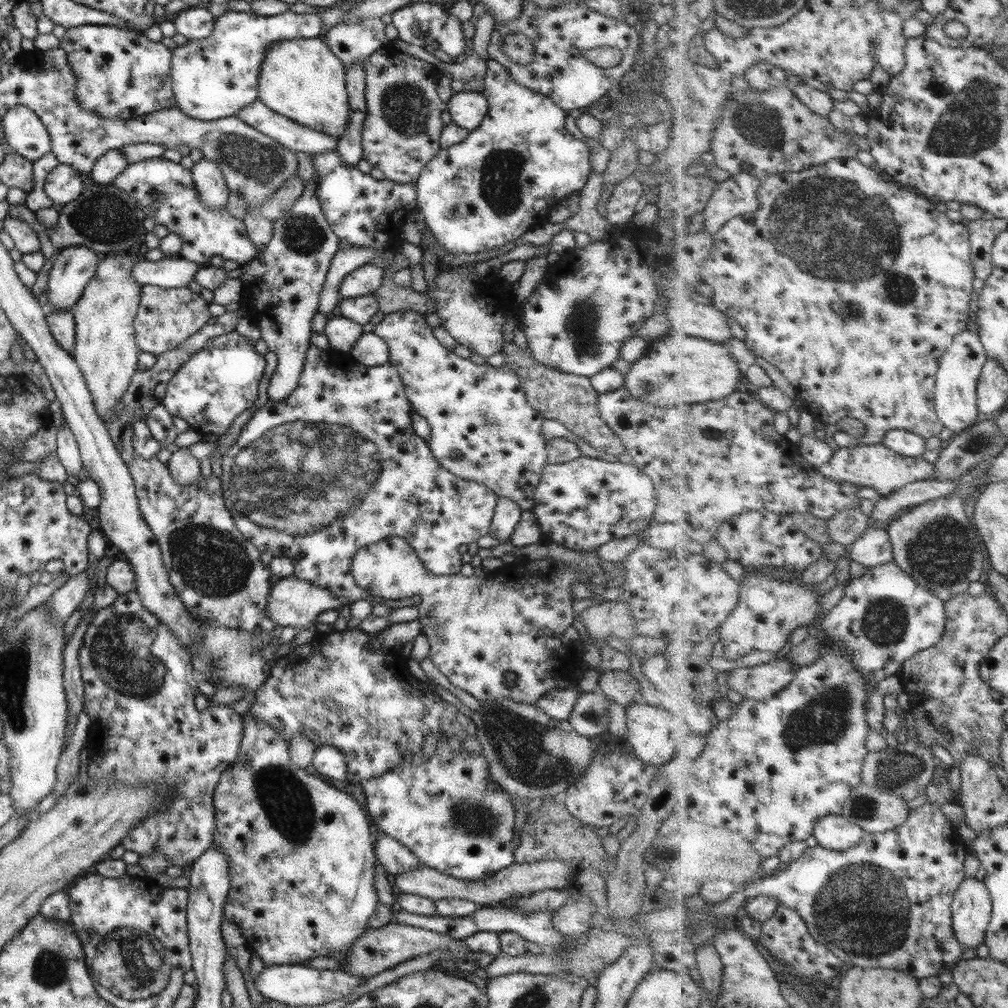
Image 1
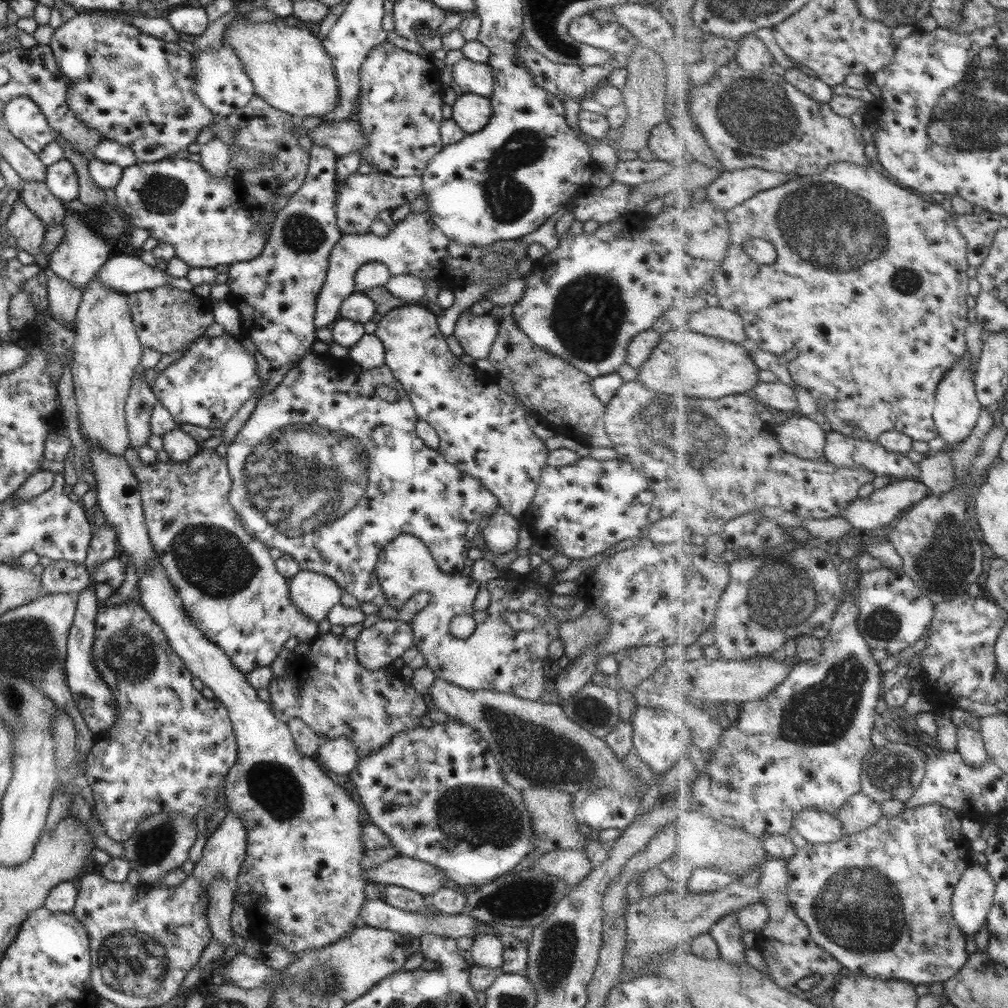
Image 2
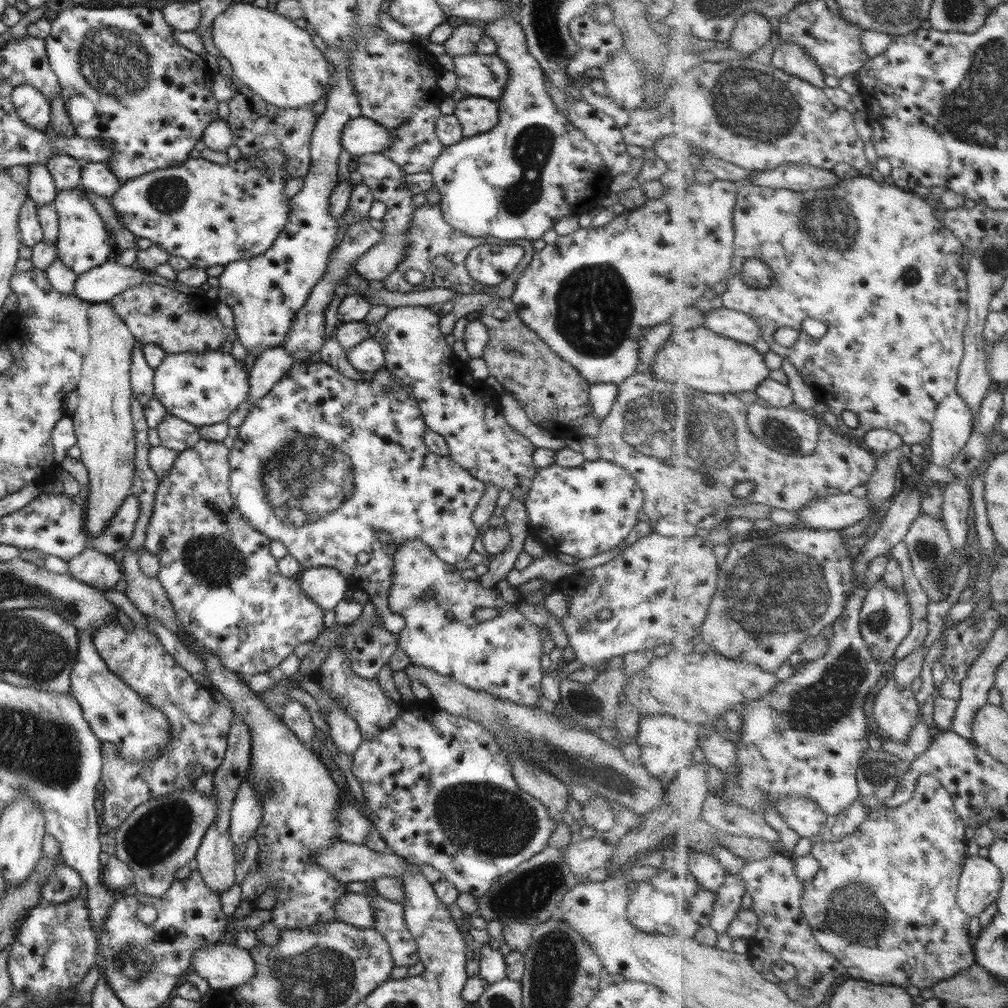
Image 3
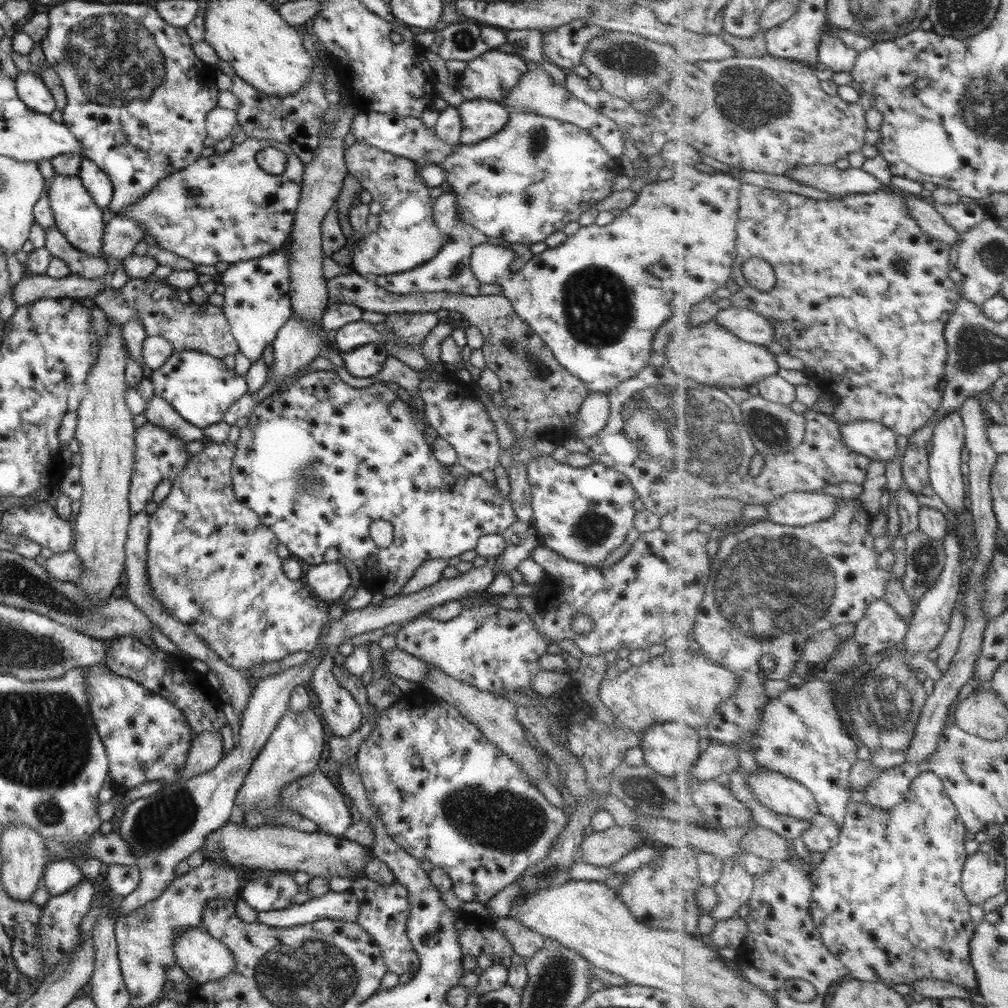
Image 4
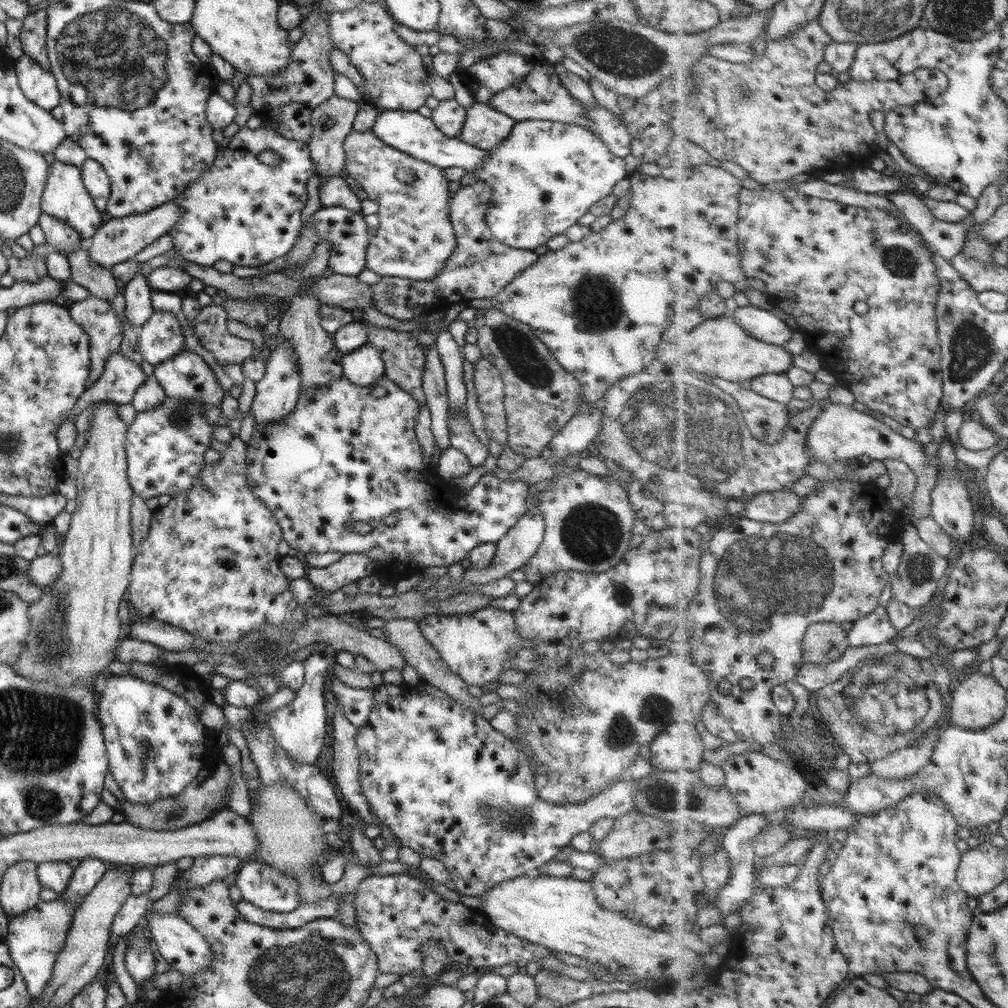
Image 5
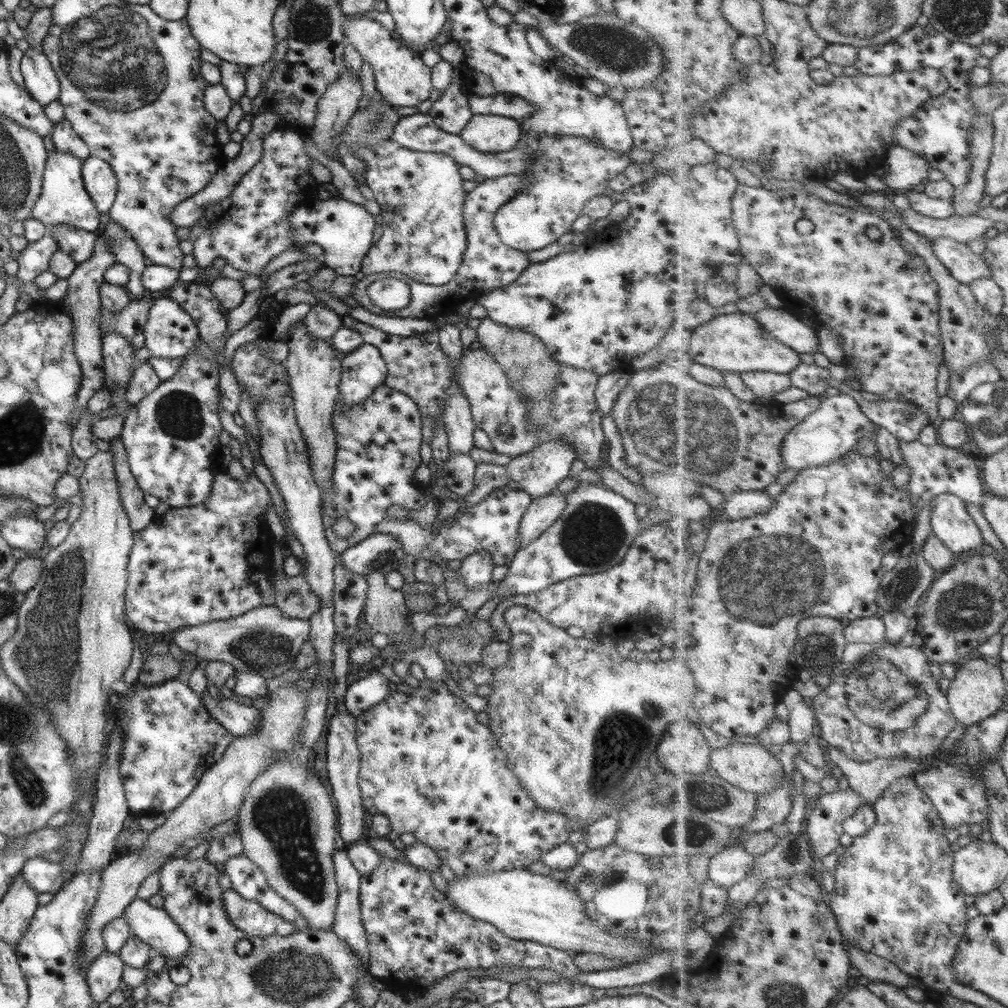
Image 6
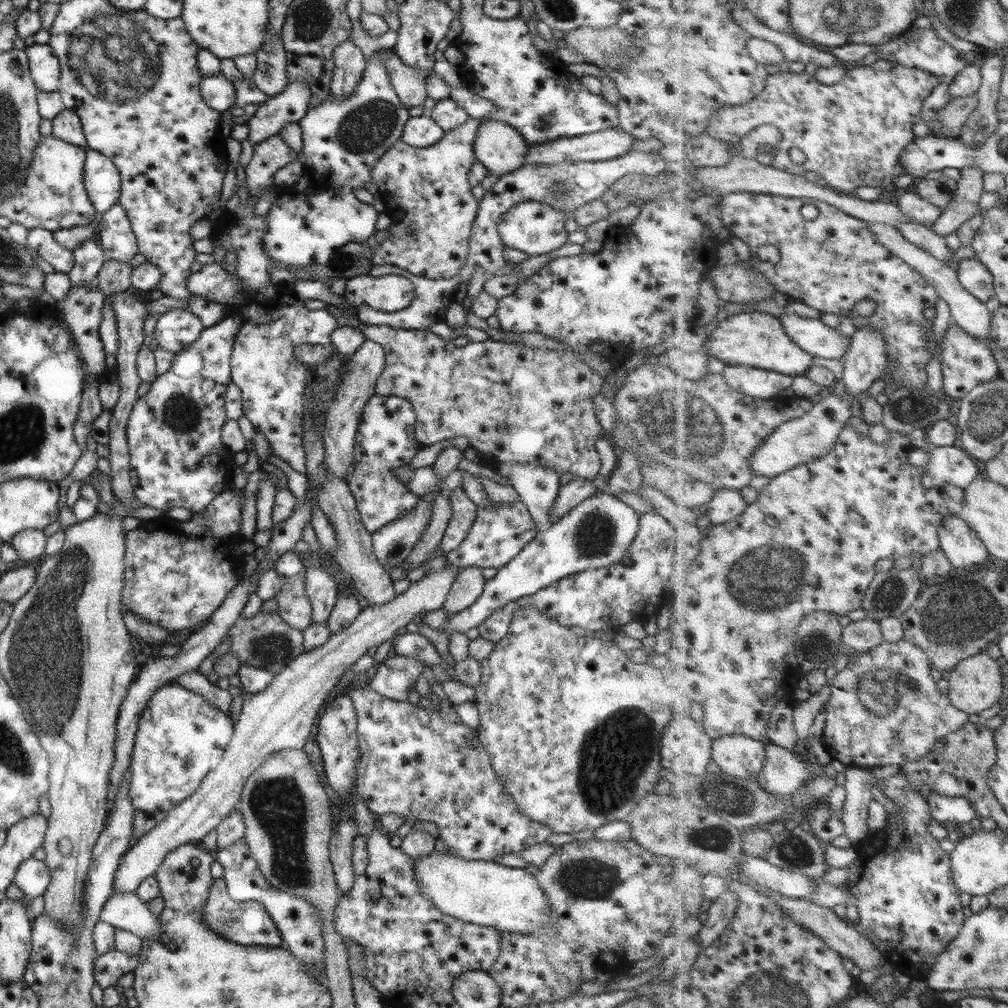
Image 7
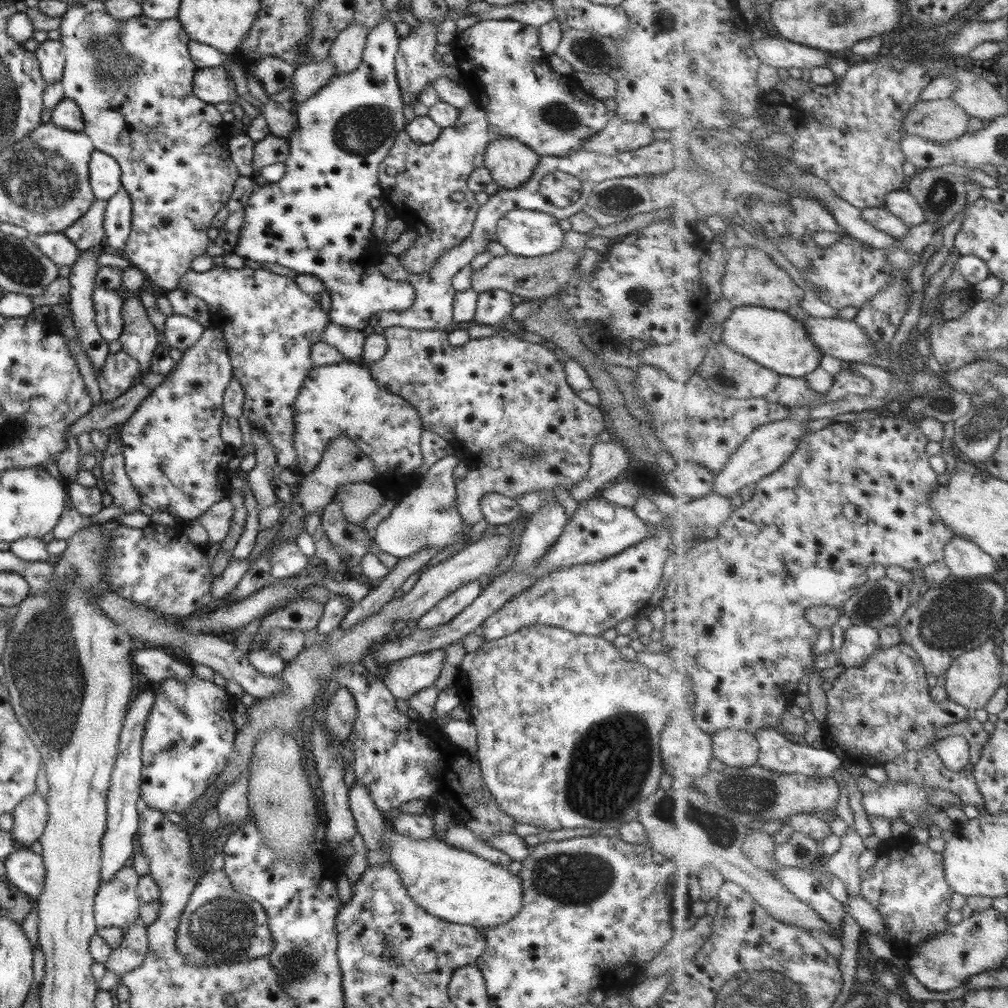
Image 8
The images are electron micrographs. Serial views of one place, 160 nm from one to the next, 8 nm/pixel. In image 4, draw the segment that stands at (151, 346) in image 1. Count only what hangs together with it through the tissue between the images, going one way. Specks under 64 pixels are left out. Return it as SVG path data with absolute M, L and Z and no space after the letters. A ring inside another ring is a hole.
M129 278L119 290L105 288L91 300L103 311L107 322L121 328L135 319L143 327L146 337L159 336L167 340L173 351L195 350L218 359L227 354L234 356L238 351L221 307L209 303L194 304L191 301L183 304L179 302L175 290L162 281Z

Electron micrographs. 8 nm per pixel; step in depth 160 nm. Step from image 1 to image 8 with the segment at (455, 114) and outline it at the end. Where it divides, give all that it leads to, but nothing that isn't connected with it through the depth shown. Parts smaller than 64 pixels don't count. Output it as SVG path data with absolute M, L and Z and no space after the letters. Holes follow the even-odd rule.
M493 136L484 146L482 166L489 171L492 181L496 182L499 188L514 189L521 186L531 176L537 161L538 155L518 140Z

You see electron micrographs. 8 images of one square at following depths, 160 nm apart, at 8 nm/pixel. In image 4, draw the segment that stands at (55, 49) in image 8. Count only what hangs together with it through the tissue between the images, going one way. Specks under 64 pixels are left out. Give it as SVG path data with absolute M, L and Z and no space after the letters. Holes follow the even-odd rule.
M19 72L14 80L16 97L33 112L47 116L54 111L54 100L36 74Z

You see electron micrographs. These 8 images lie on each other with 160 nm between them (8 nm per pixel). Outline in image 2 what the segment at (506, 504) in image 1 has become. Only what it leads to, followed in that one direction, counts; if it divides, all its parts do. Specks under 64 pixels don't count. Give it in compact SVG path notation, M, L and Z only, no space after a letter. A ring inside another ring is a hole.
M501 510L495 512L482 529L485 546L493 554L505 554L518 542L518 528L521 519L512 517Z

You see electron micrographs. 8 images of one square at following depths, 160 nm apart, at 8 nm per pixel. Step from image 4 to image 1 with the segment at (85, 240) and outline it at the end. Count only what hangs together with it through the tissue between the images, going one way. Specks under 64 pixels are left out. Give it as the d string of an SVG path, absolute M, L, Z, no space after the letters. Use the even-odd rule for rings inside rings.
M69 246L59 250L51 264L47 279L49 310L69 312L83 294L85 286L95 274L102 255L84 246Z

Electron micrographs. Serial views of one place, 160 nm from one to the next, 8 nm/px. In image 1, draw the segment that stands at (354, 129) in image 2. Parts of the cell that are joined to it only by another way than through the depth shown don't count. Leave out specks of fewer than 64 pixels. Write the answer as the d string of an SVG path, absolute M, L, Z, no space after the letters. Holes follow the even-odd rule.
M252 100L242 106L236 114L247 126L268 136L292 152L306 152L309 155L334 150L336 138L301 126L283 115L273 112L260 100Z

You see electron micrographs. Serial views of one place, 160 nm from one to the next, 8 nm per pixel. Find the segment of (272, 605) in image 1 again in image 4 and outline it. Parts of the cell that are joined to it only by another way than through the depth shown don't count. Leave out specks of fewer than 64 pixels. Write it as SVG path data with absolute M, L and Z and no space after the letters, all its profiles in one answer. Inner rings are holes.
M319 563L305 569L305 582L315 598L338 603L349 585L349 573L340 563Z

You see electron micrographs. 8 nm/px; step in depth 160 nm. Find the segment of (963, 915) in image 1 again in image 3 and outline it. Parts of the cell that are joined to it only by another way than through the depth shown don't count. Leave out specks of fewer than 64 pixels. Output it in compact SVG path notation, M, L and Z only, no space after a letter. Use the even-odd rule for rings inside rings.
M978 855L968 856L958 890L959 906L962 907L965 914L978 917L989 904L996 902L1002 887L1003 872L997 867L997 864L991 862L988 856L985 858Z

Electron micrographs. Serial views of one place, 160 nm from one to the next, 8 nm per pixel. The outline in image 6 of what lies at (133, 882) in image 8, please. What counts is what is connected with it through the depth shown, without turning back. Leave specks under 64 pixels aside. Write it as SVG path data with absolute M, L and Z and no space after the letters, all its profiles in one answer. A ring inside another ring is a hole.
M135 897L123 911L131 936L141 940L151 953L166 958L181 958L191 946L185 933L162 908L153 908L147 901Z

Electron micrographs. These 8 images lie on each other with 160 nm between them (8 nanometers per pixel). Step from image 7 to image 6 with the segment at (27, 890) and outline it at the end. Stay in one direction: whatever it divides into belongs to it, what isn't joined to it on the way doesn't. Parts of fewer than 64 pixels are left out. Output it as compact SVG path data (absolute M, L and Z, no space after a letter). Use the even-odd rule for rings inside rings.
M41 857L27 859L22 868L21 876L37 894L49 892L55 894L63 885L63 868Z

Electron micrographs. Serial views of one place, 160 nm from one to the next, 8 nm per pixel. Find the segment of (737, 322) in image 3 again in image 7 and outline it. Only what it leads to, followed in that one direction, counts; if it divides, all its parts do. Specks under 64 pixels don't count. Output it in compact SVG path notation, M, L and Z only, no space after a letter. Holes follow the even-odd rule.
M788 312L779 316L787 335L803 350L826 359L842 359L850 349L852 338L845 338L838 330L815 318L803 318Z

